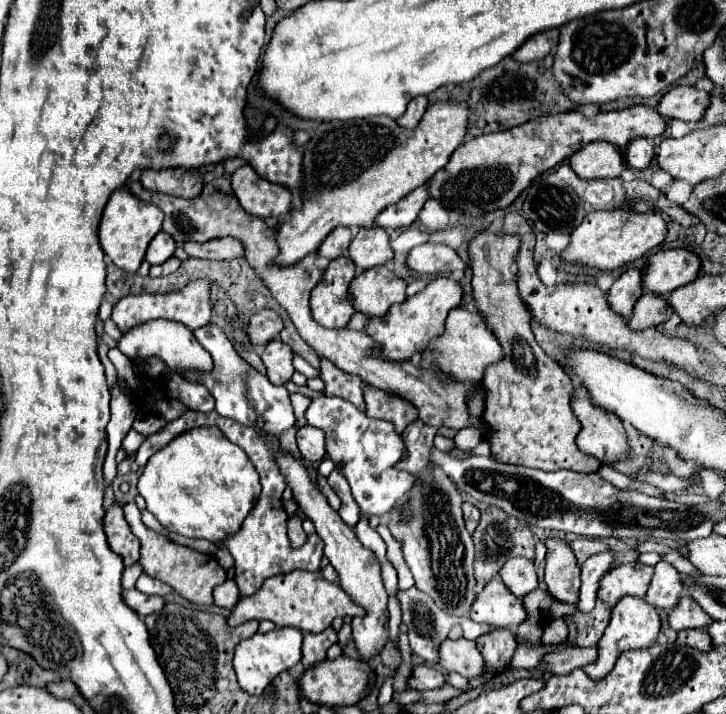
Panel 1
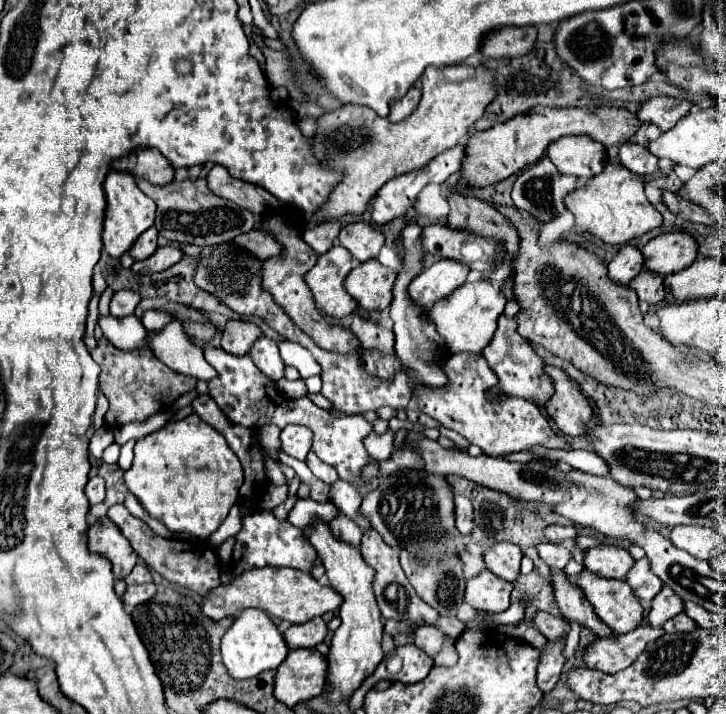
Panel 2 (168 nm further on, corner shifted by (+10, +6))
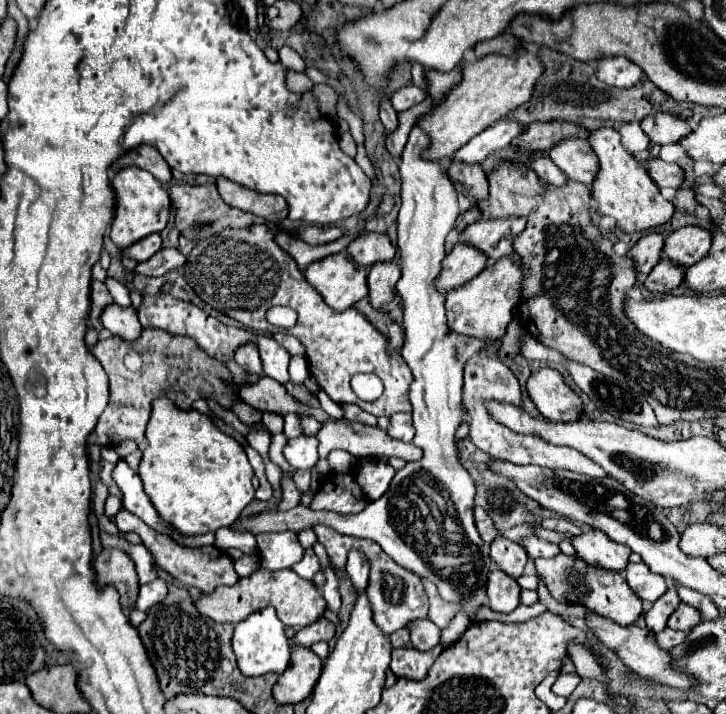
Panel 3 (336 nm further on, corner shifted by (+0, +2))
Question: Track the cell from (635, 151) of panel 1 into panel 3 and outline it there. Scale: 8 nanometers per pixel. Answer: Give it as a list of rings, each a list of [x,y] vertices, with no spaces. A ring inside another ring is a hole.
[[[647,159],[645,167],[647,167],[647,173],[653,177],[653,181],[659,187],[679,189],[679,185],[683,181],[683,169],[679,165],[675,165],[675,163],[671,165],[671,163],[665,163],[661,159]]]

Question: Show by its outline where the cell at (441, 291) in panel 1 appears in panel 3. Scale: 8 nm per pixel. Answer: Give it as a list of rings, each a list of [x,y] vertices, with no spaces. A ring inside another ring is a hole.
[[[457,243],[453,251],[443,259],[443,269],[435,279],[435,289],[447,293],[451,289],[463,287],[485,269],[485,263],[487,257],[483,257],[483,253],[475,253],[475,249],[469,245]]]

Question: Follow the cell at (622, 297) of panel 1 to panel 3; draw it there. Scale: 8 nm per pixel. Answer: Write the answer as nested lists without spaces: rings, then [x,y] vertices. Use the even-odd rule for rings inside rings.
[[[659,233],[641,237],[633,247],[631,247],[631,257],[635,261],[635,269],[641,275],[649,275],[653,265],[661,259],[661,247],[663,247],[665,237]]]

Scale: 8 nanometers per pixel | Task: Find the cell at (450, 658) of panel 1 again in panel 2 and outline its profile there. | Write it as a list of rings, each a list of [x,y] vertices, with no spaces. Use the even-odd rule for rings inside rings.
[[[423,625],[413,633],[413,643],[423,649],[429,657],[435,657],[437,651],[443,645],[443,633],[439,629],[435,629],[433,625]]]

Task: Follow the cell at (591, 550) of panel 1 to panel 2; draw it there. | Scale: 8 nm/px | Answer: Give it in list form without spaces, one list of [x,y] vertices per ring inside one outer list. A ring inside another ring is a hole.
[[[559,523],[545,527],[543,533],[545,533],[545,537],[547,537],[549,541],[553,541],[553,543],[555,543],[555,541],[561,541],[561,539],[573,539],[573,537],[577,535],[577,531],[575,531],[571,525],[559,525]]]

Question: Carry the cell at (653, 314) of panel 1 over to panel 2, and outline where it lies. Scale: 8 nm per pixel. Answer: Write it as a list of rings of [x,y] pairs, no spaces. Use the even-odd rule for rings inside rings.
[[[643,269],[631,283],[629,287],[637,293],[637,297],[641,301],[647,301],[649,305],[659,303],[665,299],[665,287],[663,287],[663,277],[657,273],[647,273],[647,269]]]

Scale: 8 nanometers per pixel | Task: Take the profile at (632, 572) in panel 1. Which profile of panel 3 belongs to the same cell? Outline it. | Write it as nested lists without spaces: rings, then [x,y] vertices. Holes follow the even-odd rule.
[[[589,531],[573,537],[573,547],[587,565],[607,571],[625,571],[631,555],[631,549],[609,541],[601,531]]]

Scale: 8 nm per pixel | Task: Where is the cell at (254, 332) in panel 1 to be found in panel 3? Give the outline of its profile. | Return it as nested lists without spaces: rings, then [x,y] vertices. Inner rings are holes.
[[[243,343],[241,347],[237,347],[235,351],[235,361],[247,371],[247,373],[259,373],[261,371],[261,357],[259,357],[259,349],[255,343]]]

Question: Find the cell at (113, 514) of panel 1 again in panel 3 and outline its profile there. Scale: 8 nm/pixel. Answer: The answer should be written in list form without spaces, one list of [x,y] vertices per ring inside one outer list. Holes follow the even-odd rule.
[[[123,549],[101,551],[93,563],[97,571],[97,585],[113,585],[121,595],[121,605],[127,609],[135,605],[139,593],[139,581],[135,573],[135,563]]]

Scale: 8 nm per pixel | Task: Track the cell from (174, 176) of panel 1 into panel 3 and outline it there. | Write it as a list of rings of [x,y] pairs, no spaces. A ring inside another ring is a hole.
[[[139,145],[137,149],[131,149],[123,157],[119,157],[113,167],[115,169],[123,169],[123,167],[133,167],[133,165],[149,171],[161,183],[169,183],[171,181],[171,169],[169,169],[167,161],[151,145]]]

